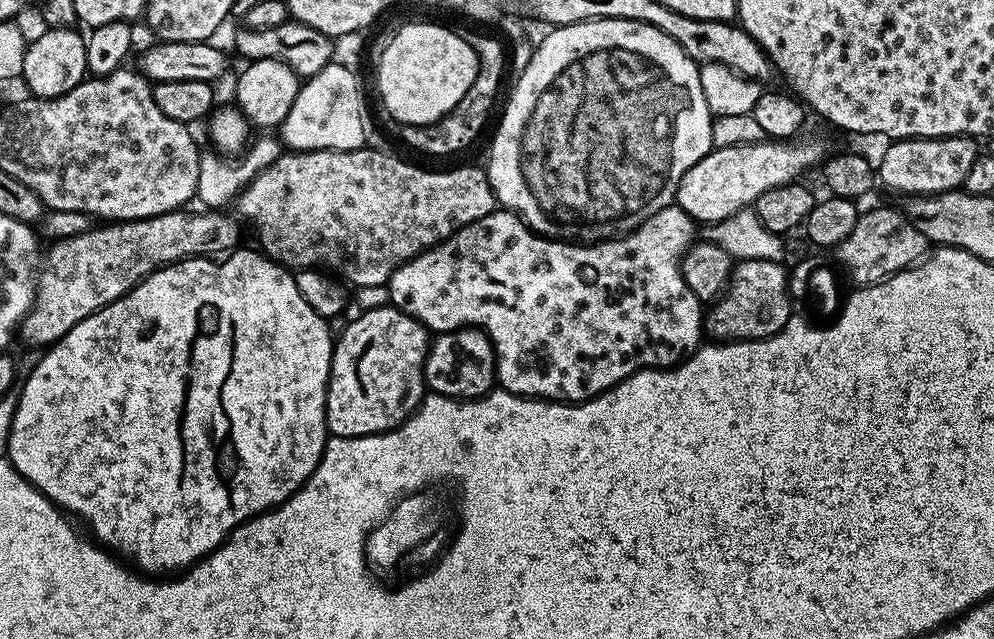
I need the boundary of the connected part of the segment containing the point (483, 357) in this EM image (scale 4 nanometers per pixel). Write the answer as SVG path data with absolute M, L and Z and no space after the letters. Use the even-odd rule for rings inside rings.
M467 327L439 333L428 345L424 383L435 395L451 396L457 400L477 400L493 391L497 383L496 352L487 332Z

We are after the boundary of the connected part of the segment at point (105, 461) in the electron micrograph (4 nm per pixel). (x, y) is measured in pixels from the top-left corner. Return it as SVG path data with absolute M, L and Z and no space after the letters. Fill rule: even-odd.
M236 250L231 254L225 255L221 259L224 260L221 264L215 264L212 261L215 259L212 258L193 258L169 264L166 268L157 268L155 272L151 272L148 276L145 276L139 284L134 285L124 296L119 296L113 304L107 304L104 308L99 308L97 312L91 312L85 320L73 326L65 336L57 340L55 344L45 351L44 357L38 366L35 366L33 372L22 380L20 400L17 402L16 412L12 416L12 425L9 430L6 453L8 463L16 467L18 474L22 474L22 478L29 480L57 508L68 514L77 512L86 523L92 524L93 533L91 532L91 535L103 547L111 550L113 553L119 554L125 561L131 562L144 574L179 574L191 568L192 565L198 563L199 560L203 560L204 557L213 552L215 548L220 547L239 524L245 524L252 517L261 516L269 508L277 508L284 500L289 500L308 481L310 474L314 474L314 470L324 453L324 447L328 445L330 439L328 431L328 376L332 373L334 336L328 332L328 321L314 310L310 310L306 298L302 298L302 293L298 290L295 275L285 265L277 262L263 251L244 251Z

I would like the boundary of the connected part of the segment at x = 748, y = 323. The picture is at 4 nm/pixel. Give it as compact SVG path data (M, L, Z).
M766 258L741 259L733 267L728 287L719 300L707 309L702 328L713 341L761 340L778 334L794 315L794 297L788 292L789 269L783 263Z

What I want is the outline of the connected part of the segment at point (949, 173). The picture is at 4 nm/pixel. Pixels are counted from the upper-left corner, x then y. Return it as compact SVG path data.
M939 136L938 138L914 138L913 140L893 140L887 146L888 149L880 156L880 164L878 160L878 180L881 185L885 184L892 192L904 192L903 194L911 194L914 196L933 196L939 192L955 192L961 187L966 178L966 173L970 171L970 166L974 166L978 149L976 149L977 141L971 136Z

